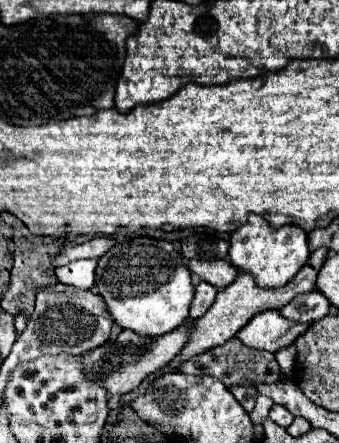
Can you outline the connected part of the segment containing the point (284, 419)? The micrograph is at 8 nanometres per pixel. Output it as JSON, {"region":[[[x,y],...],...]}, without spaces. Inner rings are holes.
{"region":[[[274,405],[272,409],[270,409],[270,419],[274,421],[274,423],[278,423],[280,427],[288,427],[290,423],[292,423],[292,413],[286,409],[286,407],[282,407],[282,405]]]}

